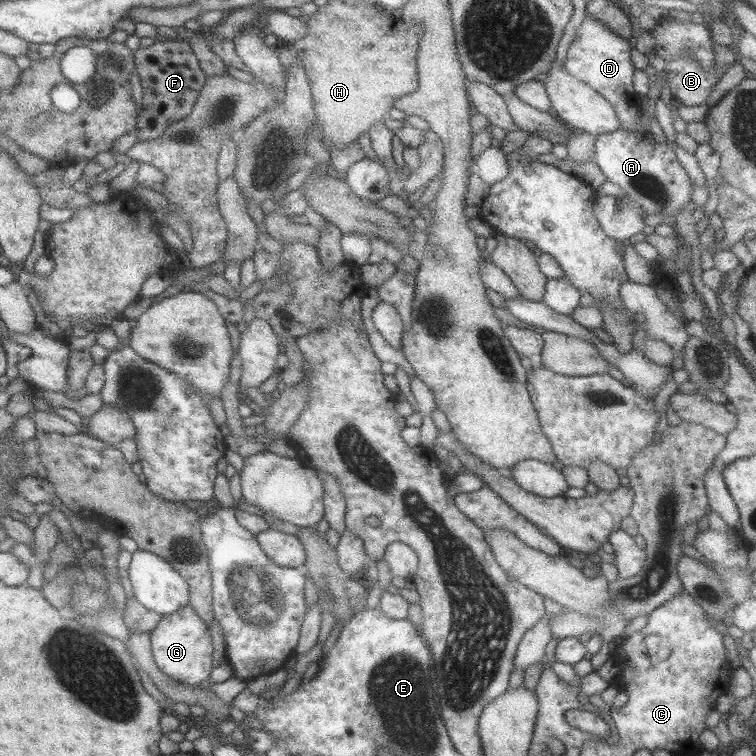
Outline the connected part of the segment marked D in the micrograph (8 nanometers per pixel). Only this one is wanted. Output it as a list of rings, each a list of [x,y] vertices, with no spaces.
[[[586,17],[567,50],[564,66],[570,76],[588,84],[612,104],[624,128],[646,133],[645,128],[637,122],[643,111],[643,97],[634,90],[633,76],[636,69],[630,57],[630,50],[632,48],[629,39],[622,38],[608,30],[595,18]]]

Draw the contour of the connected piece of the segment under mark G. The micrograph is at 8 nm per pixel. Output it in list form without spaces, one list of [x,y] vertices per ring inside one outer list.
[[[189,604],[172,614],[167,614],[158,622],[158,626],[151,630],[151,649],[158,668],[169,677],[192,688],[201,686],[213,690],[228,704],[236,698],[239,686],[236,684],[211,684],[208,680],[212,670],[212,637],[204,619]]]

